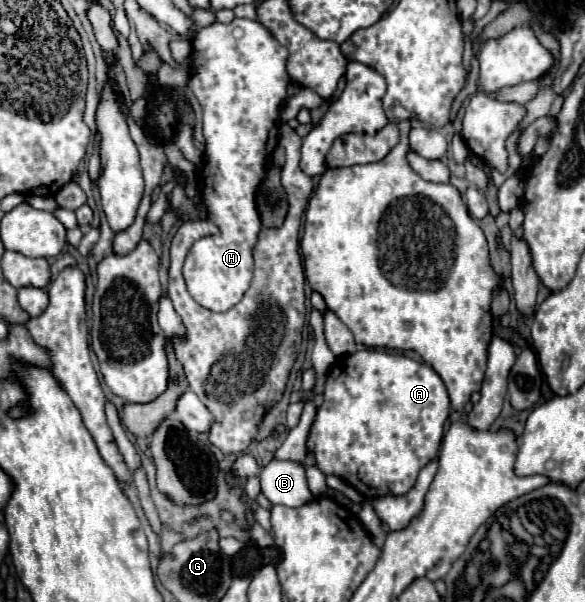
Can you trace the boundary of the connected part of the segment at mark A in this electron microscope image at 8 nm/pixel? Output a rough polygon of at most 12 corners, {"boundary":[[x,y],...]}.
{"boundary":[[339,356],[309,432],[323,474],[405,494],[449,396],[425,362]]}

